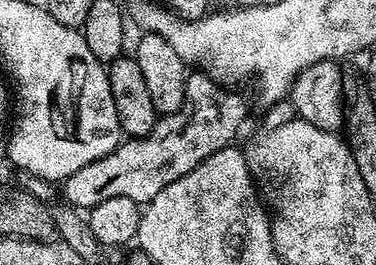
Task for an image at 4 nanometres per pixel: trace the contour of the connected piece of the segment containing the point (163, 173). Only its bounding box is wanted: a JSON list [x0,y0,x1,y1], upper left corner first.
[61,73,247,212]

